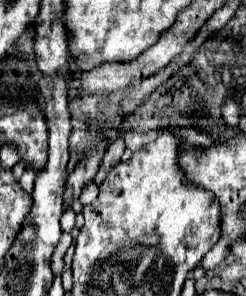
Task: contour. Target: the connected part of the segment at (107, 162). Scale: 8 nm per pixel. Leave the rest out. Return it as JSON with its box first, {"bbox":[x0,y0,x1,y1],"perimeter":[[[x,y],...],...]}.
{"bbox":[95,140,125,186],"perimeter":[[[115,140],[115,142],[113,142],[113,148],[109,148],[109,152],[105,152],[105,156],[103,156],[103,160],[101,160],[101,166],[99,166],[99,172],[97,172],[97,176],[95,176],[95,184],[97,184],[97,186],[101,186],[101,184],[105,182],[107,174],[109,174],[109,168],[113,168],[113,166],[121,160],[123,150],[125,150],[123,140]]]}

